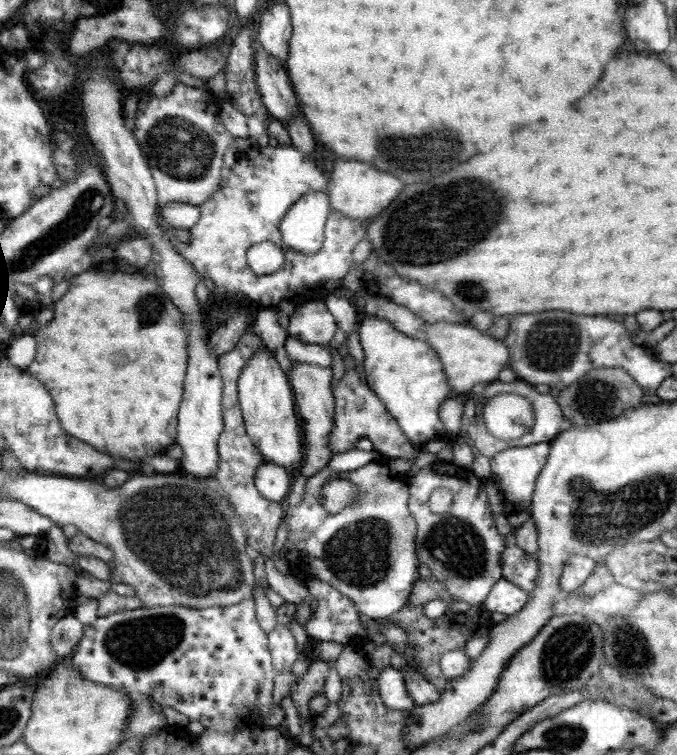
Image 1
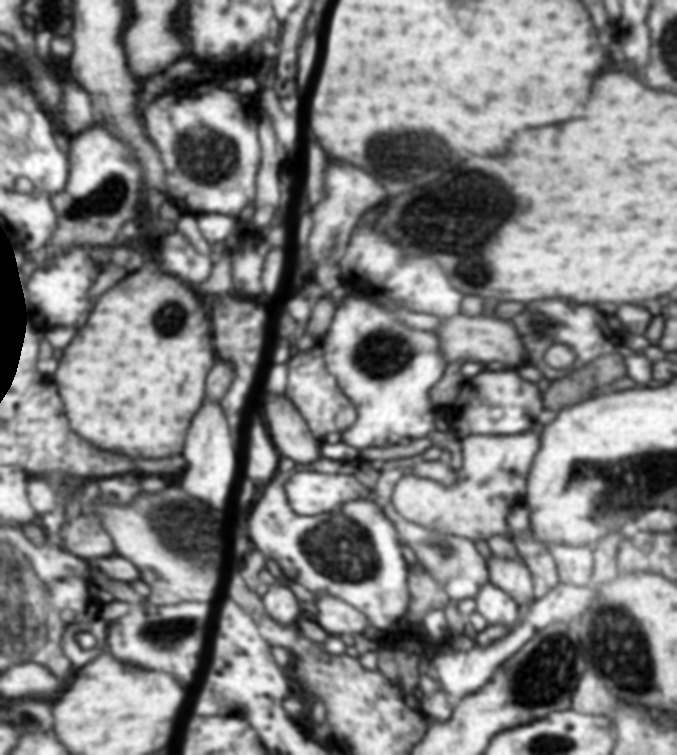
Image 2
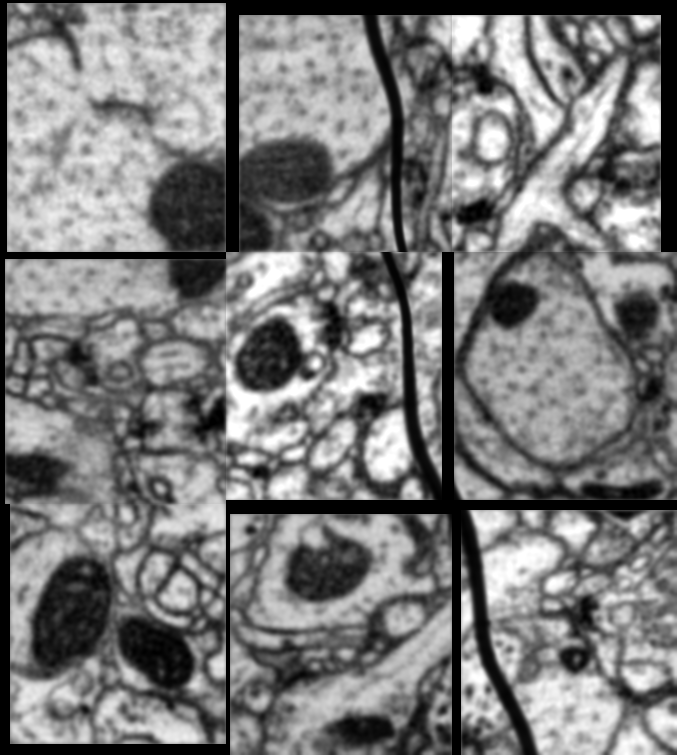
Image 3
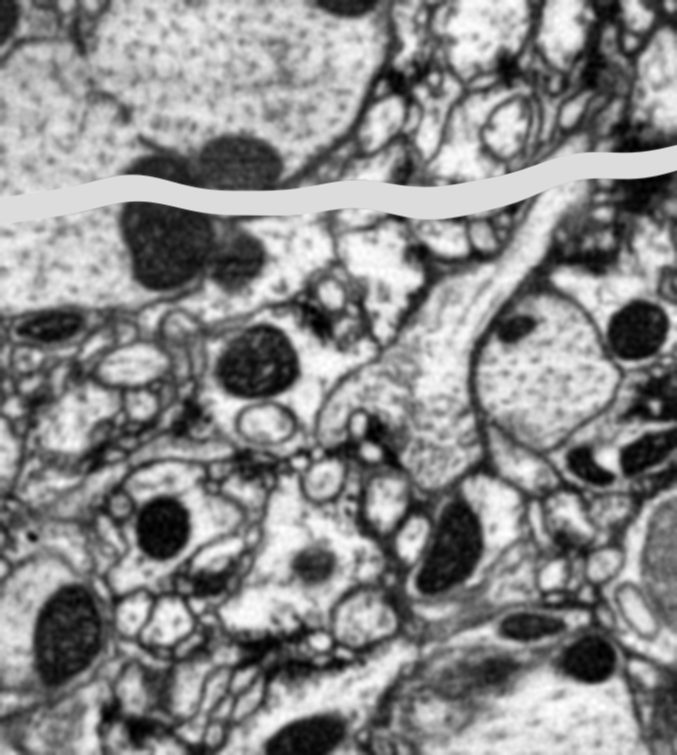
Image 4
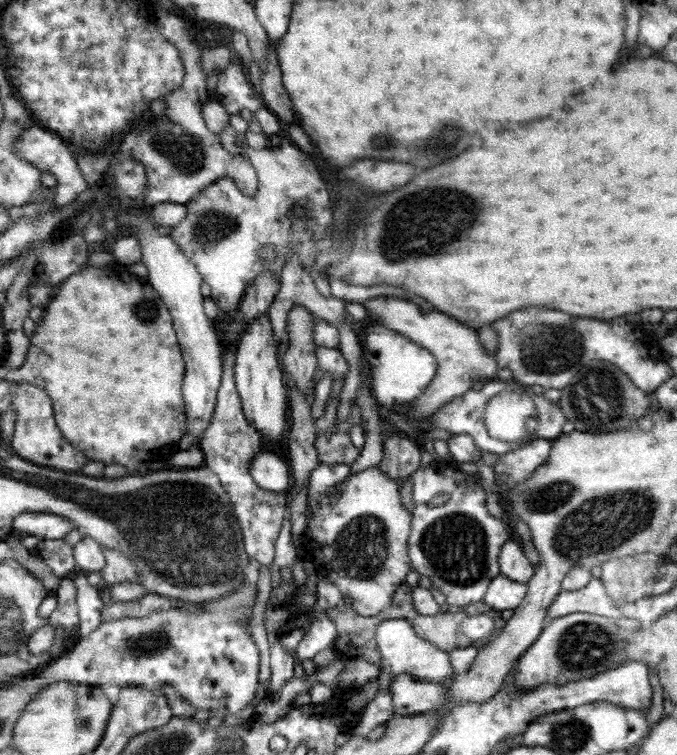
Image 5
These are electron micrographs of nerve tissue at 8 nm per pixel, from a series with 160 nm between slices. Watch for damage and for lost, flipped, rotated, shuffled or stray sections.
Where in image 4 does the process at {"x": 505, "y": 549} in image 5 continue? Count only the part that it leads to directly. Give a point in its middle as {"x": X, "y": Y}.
{"x": 132, "y": 614}

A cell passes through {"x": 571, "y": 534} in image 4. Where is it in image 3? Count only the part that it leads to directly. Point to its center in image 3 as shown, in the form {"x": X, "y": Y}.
{"x": 574, "y": 526}

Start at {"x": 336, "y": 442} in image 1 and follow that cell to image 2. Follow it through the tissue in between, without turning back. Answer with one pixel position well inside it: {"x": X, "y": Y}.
{"x": 327, "y": 412}

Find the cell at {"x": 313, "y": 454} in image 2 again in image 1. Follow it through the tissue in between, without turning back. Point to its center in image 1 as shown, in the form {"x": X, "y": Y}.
{"x": 316, "y": 405}

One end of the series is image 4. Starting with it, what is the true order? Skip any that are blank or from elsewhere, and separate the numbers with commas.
4, 3, 2, 1, 5

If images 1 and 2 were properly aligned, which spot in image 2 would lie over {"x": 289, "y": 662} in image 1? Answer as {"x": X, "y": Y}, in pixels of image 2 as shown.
{"x": 282, "y": 646}

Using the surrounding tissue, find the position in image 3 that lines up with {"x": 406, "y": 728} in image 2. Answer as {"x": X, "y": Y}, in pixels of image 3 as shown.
{"x": 282, "y": 735}

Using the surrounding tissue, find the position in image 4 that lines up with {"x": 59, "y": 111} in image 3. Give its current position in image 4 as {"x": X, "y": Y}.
{"x": 65, "y": 109}

